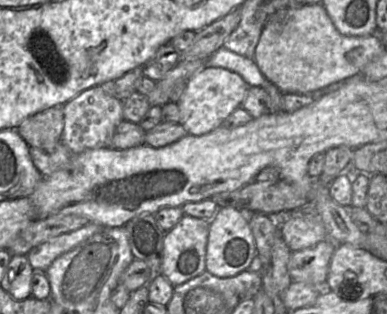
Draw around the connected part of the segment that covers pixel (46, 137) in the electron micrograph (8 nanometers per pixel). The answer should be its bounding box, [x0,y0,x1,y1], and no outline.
[16,106,63,147]

